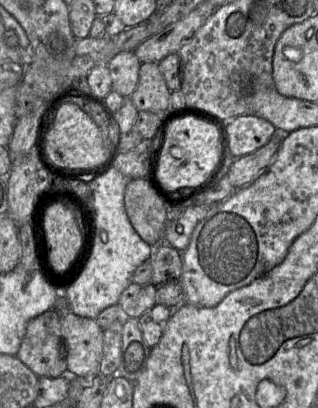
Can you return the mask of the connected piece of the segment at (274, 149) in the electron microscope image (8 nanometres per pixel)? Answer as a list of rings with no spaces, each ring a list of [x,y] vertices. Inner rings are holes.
[[[277,133],[266,145],[253,153],[233,159],[228,178],[235,190],[249,185],[270,166],[280,148],[281,141],[281,134]]]

